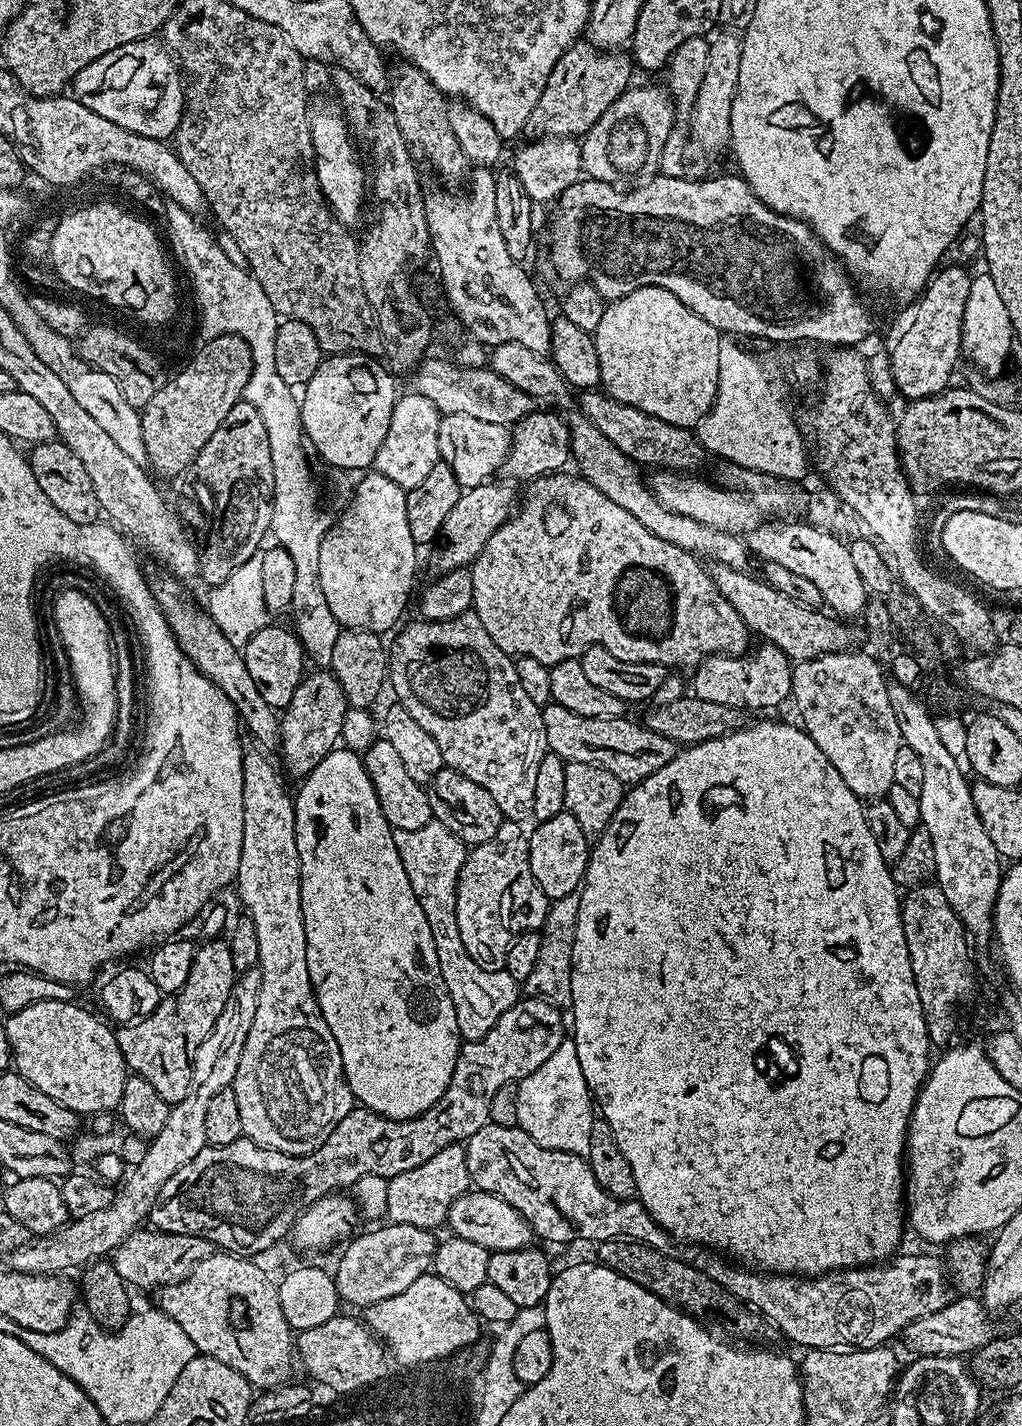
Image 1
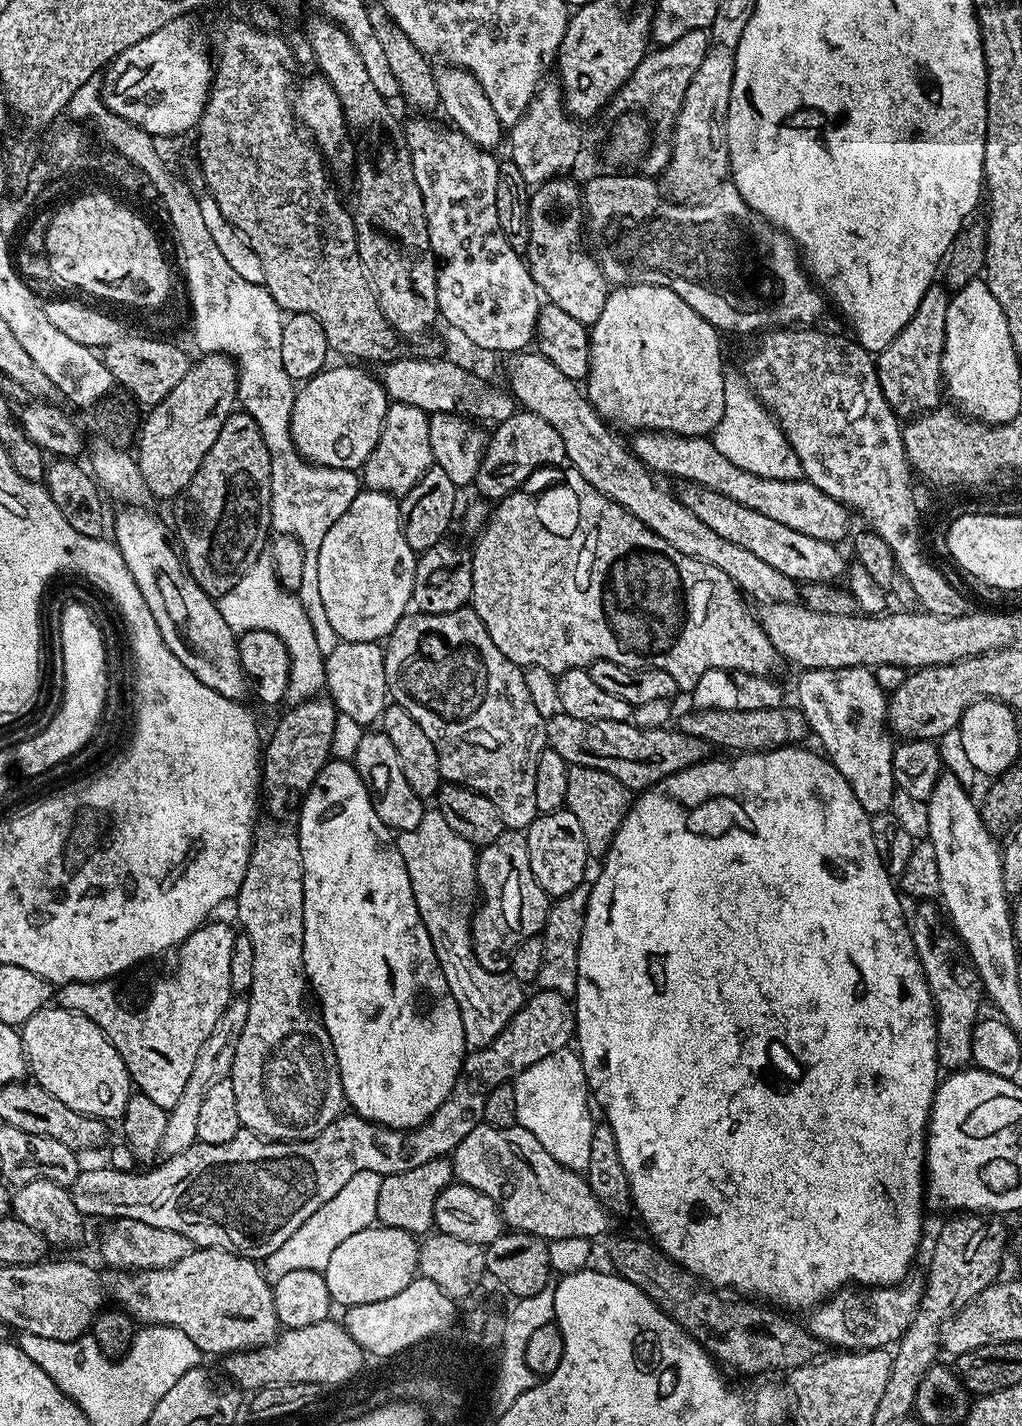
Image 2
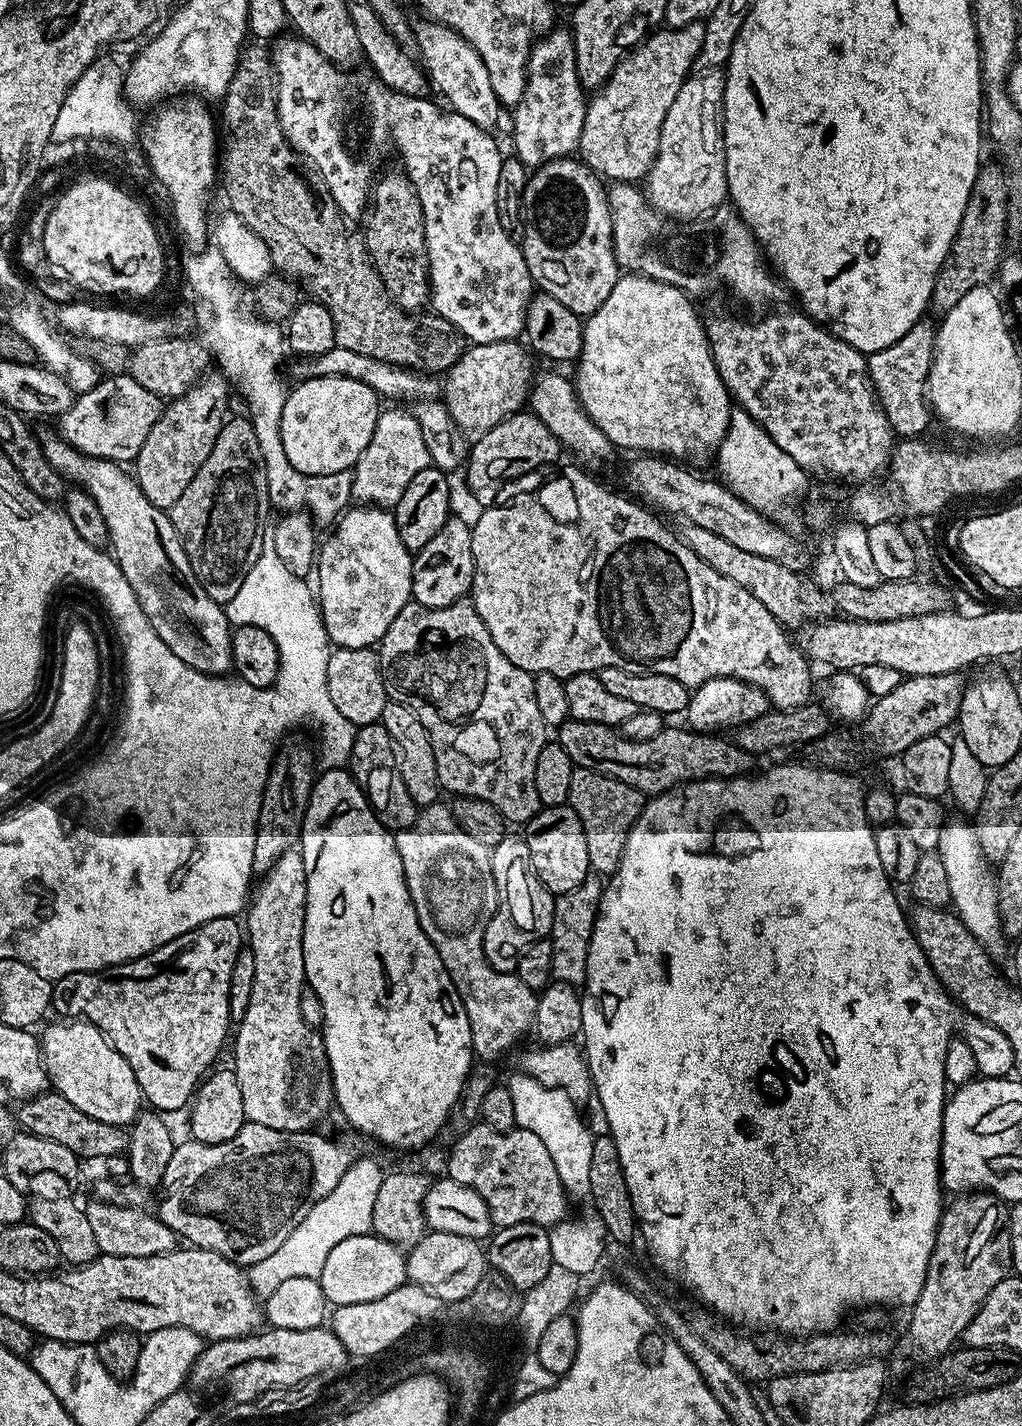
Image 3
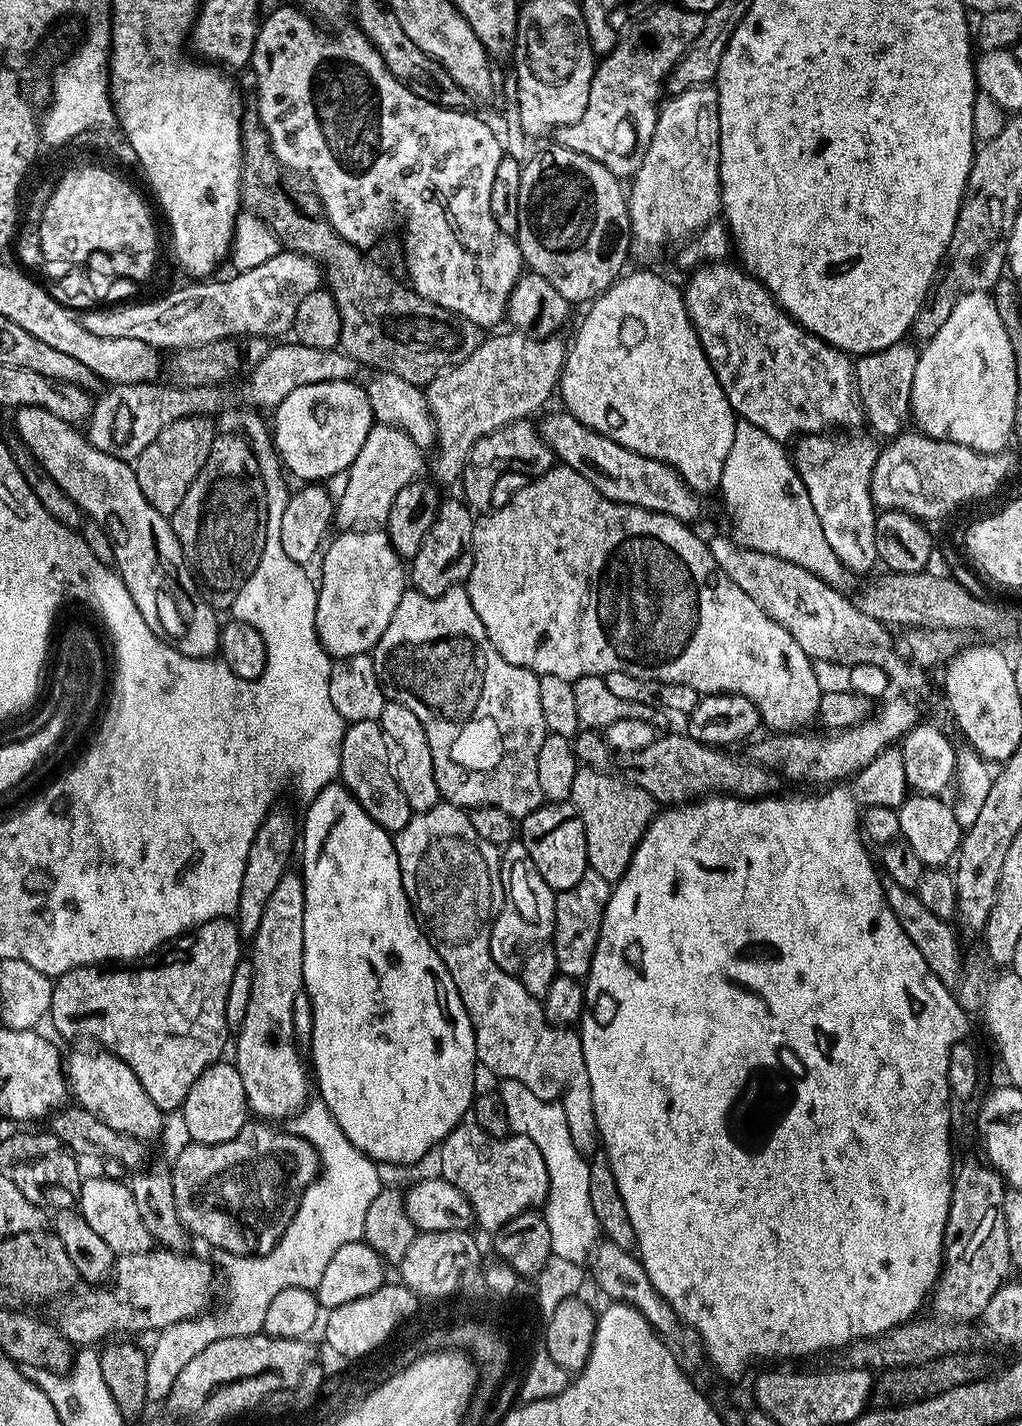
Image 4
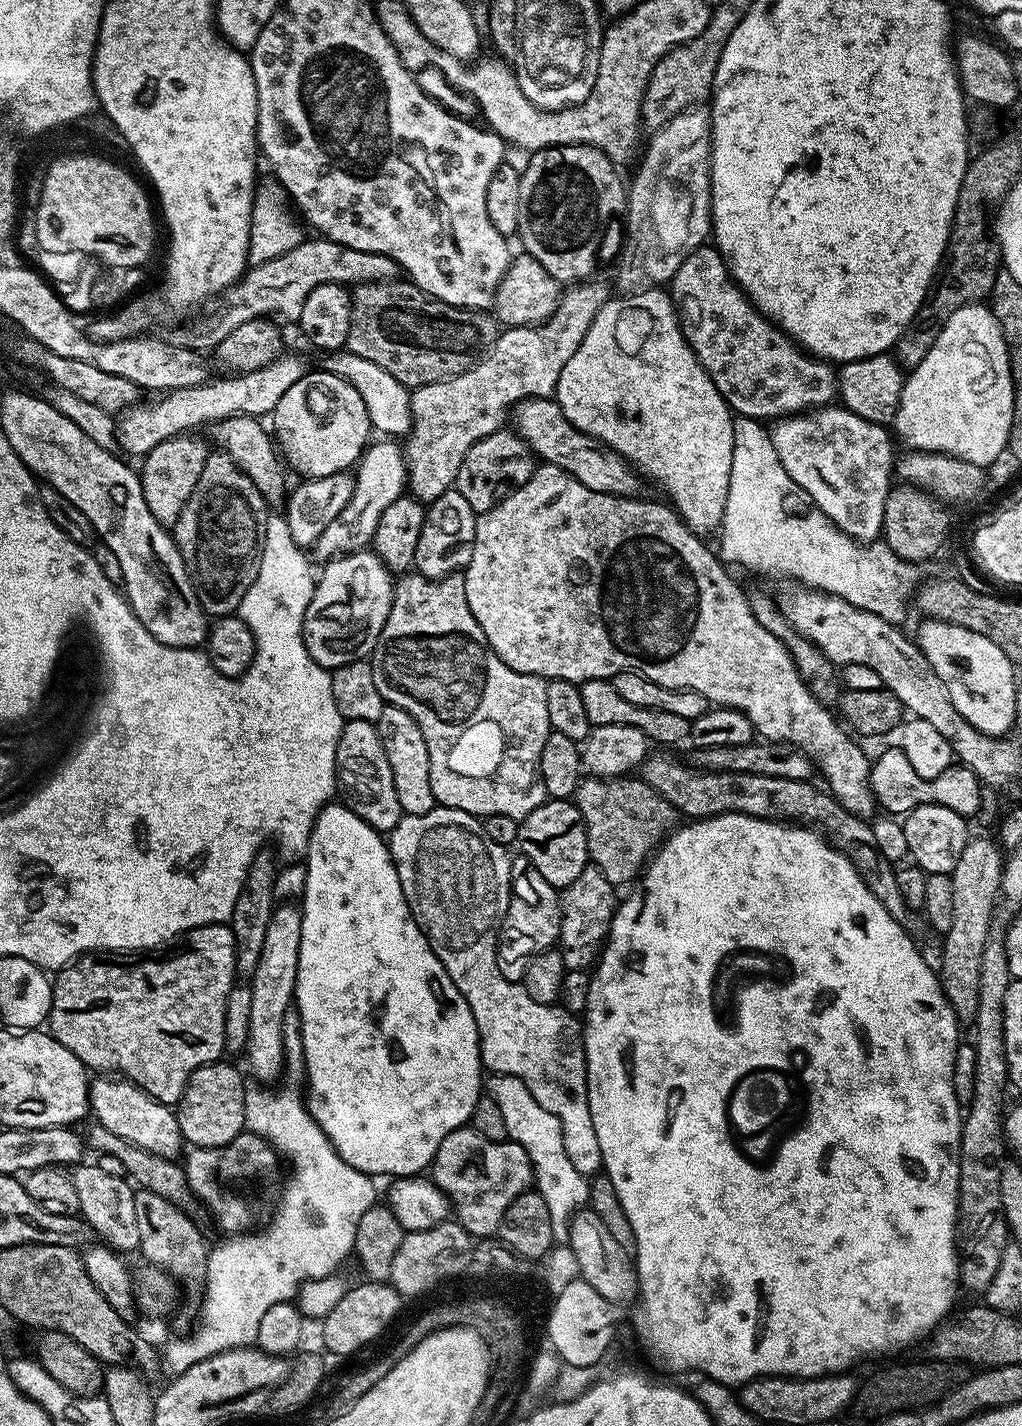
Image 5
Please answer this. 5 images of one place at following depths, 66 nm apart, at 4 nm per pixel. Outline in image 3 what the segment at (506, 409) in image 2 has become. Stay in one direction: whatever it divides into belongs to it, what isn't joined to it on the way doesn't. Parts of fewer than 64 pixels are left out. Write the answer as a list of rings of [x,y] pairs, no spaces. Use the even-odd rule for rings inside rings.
[[[332,347],[321,356],[306,356],[295,361],[292,368],[293,381],[322,378],[323,376],[337,376],[338,378],[354,378],[358,382],[366,382],[376,395],[388,402],[415,402],[417,400],[431,400],[439,397],[442,384],[435,375],[427,372],[415,372],[412,368],[394,366],[390,362],[382,362],[378,358],[370,358],[366,354],[358,354],[355,350]]]

